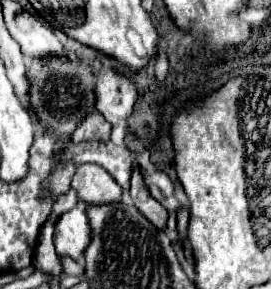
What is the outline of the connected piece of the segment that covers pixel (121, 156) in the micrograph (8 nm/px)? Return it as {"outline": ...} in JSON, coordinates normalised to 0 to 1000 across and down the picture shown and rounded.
{"outline":[[[446,412],[428,439],[413,446],[410,474],[391,495],[247,495],[247,529],[240,543],[269,550],[284,571],[292,564],[358,564],[402,592],[410,612],[454,647],[461,689],[469,696],[469,647],[491,592],[491,557],[483,557],[483,522],[458,498],[469,415]]]}

